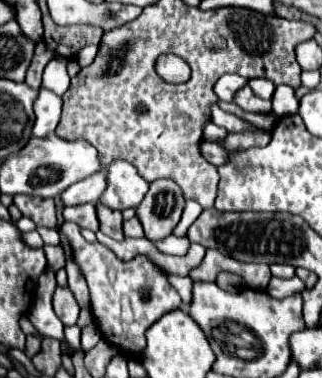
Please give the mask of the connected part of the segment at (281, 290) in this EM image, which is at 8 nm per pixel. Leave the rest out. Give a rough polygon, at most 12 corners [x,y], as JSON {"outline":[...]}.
{"outline":[[298,277],[270,279],[266,293],[284,299],[304,289]]}

